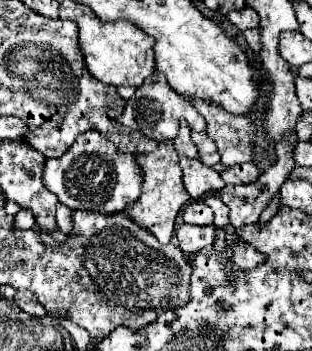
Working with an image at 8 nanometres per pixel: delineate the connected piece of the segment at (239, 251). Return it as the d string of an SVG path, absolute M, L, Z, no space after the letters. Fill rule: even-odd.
M232 224L226 228L226 244L232 250L232 262L242 270L256 268L258 264L262 264L262 260L266 260L266 256L256 252L254 246L240 240L240 236L236 234L236 228Z

